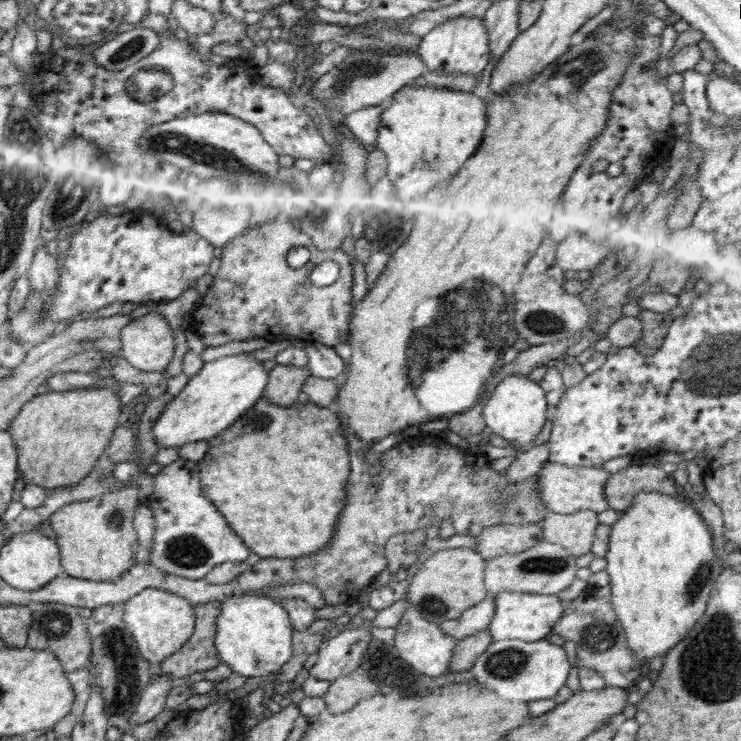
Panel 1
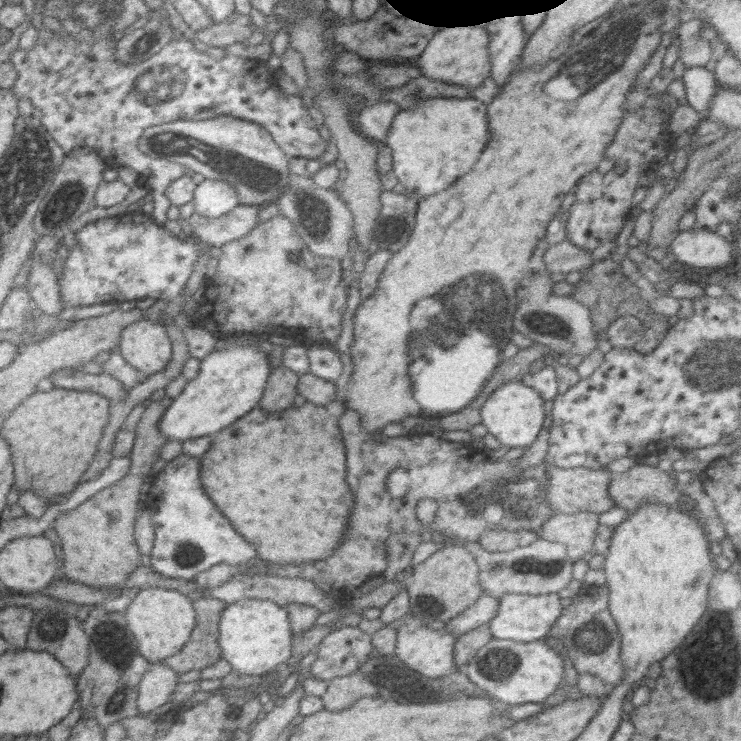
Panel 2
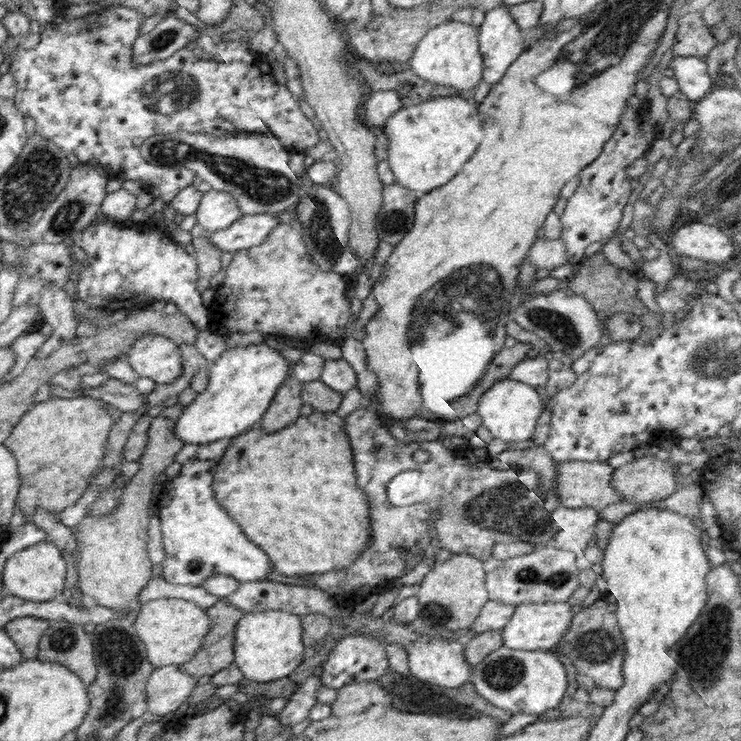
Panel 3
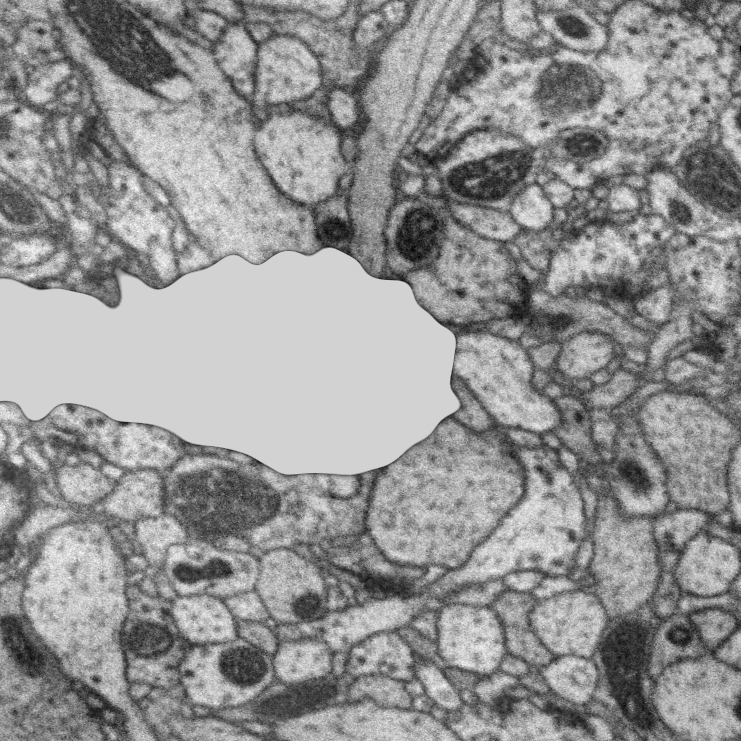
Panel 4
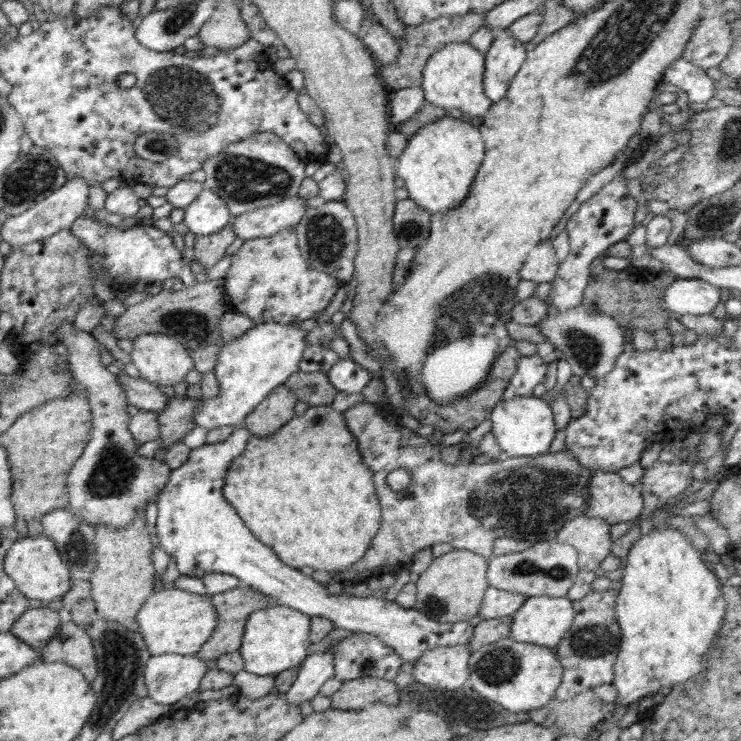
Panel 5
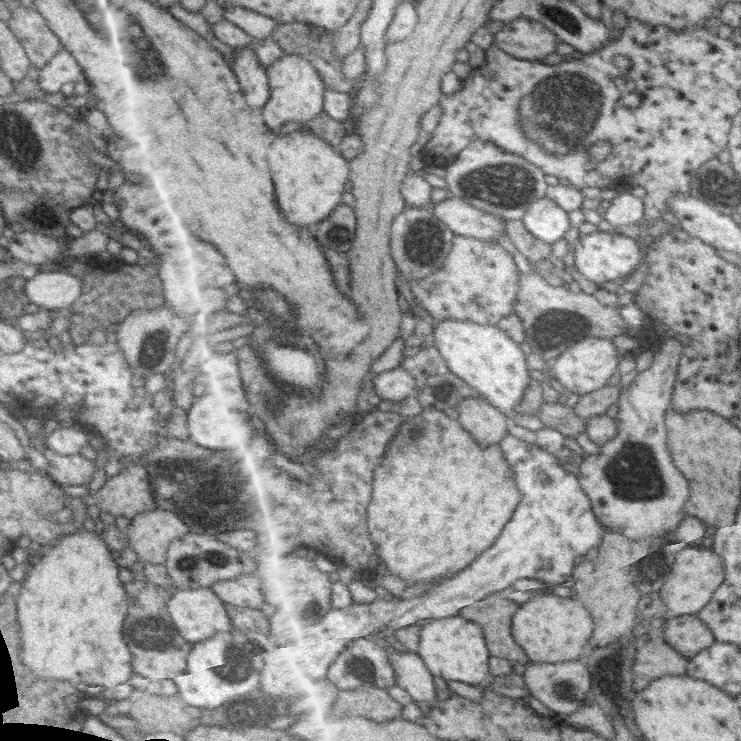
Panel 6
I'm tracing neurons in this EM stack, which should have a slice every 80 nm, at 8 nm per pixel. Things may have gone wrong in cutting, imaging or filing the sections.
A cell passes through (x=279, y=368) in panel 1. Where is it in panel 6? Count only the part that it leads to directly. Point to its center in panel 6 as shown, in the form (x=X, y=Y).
(x=487, y=426)

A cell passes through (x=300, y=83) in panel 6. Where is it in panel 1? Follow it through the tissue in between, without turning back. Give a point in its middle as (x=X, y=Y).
(x=461, y=46)

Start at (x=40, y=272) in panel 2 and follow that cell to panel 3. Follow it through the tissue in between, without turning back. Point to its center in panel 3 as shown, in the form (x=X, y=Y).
(x=57, y=308)

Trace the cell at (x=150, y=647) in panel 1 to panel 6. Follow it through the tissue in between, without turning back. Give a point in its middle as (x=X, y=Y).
(x=553, y=629)

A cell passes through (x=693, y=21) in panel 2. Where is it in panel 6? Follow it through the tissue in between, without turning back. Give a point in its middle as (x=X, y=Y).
(x=40, y=45)

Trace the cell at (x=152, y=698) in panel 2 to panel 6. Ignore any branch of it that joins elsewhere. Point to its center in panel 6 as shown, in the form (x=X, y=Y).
(x=562, y=687)

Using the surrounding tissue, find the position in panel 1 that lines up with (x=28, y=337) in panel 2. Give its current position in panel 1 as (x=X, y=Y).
(x=33, y=338)

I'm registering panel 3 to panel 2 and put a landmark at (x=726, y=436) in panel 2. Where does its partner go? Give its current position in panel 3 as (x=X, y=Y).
(x=720, y=428)

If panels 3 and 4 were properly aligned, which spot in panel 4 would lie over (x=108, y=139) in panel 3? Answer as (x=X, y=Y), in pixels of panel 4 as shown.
(x=638, y=131)

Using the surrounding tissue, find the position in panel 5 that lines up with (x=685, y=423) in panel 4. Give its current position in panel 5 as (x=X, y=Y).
(x=55, y=423)

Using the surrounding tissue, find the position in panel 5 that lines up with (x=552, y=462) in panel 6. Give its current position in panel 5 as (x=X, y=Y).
(x=199, y=458)

